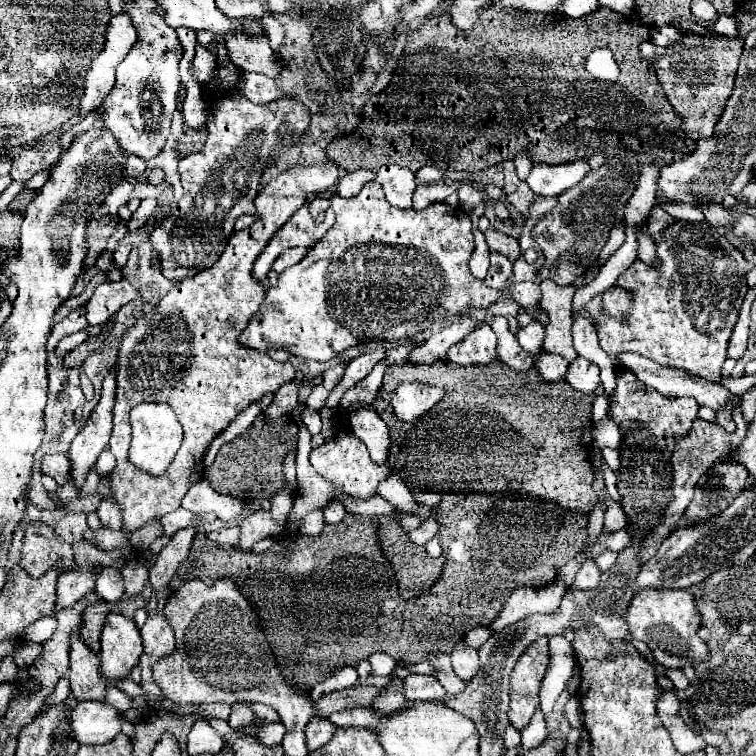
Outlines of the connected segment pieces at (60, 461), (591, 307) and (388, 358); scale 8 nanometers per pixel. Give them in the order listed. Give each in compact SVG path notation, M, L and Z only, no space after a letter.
M64 454L44 456L40 468L42 468L44 474L52 476L58 484L64 484L68 480L68 474L70 474L70 462L68 462L68 458Z
M684 220L662 232L658 258L658 268L636 260L618 278L618 286L634 292L634 306L622 322L602 312L600 296L586 304L590 316L600 324L600 346L616 368L618 354L636 352L662 366L674 366L720 384L728 340L748 292L748 264L720 228L708 224L708 230L694 230L692 222Z
M404 344L400 348L388 350L386 356L384 356L384 362L388 362L390 366L392 364L404 364L408 360L408 350L412 350L412 346L416 346L416 344Z

